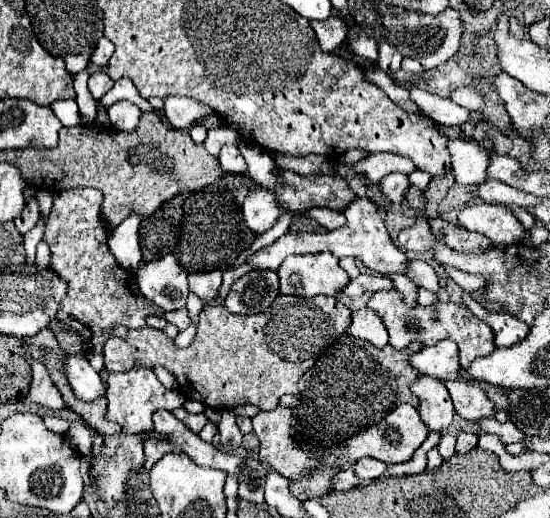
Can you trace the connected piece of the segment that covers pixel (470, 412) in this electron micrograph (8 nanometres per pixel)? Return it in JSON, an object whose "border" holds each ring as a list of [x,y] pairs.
{"border":[[[448,380],[444,384],[446,384],[450,398],[454,402],[454,410],[464,420],[492,418],[496,414],[494,402],[486,396],[484,388],[470,384],[470,382],[460,382],[460,380]]]}

